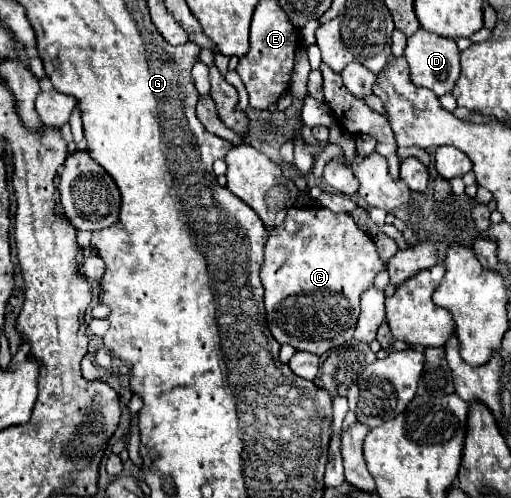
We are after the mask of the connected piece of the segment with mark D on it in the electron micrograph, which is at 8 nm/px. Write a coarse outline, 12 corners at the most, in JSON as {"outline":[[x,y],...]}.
{"outline":[[419,28],[405,58],[415,86],[443,96],[459,78],[455,40]]}

